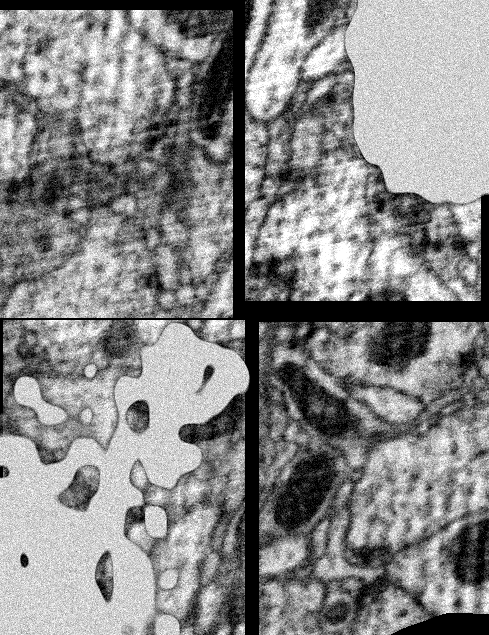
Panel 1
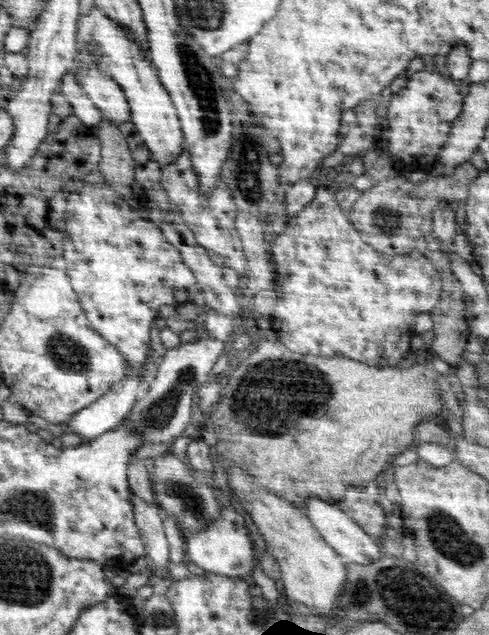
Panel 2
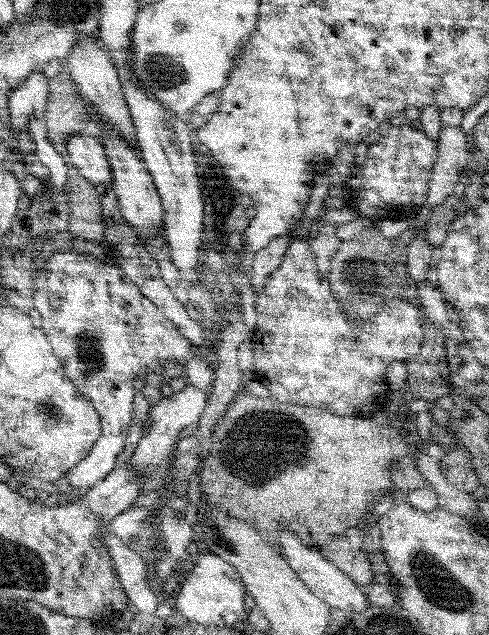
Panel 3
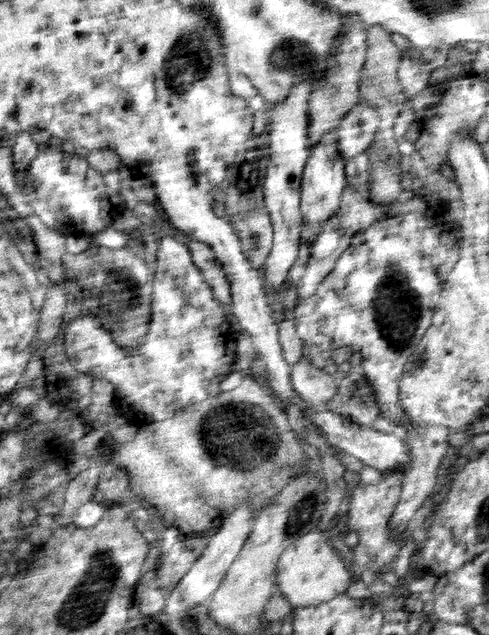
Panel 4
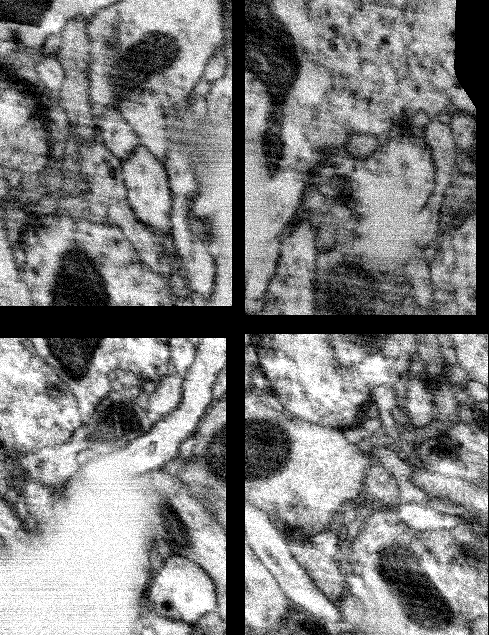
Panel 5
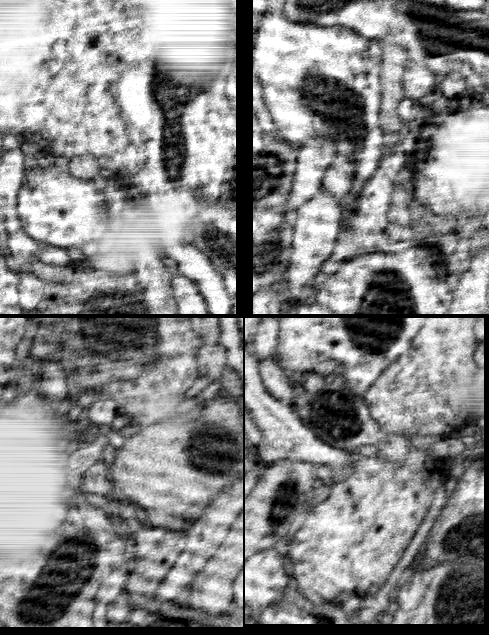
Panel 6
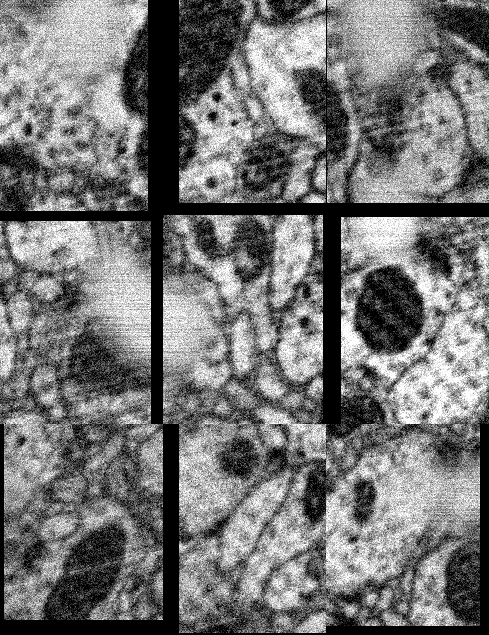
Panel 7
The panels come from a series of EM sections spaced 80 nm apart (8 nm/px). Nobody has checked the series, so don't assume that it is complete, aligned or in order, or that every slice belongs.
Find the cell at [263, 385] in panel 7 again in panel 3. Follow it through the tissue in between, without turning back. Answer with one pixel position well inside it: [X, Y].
[154, 455]

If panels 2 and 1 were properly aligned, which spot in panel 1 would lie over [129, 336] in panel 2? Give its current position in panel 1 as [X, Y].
[341, 326]

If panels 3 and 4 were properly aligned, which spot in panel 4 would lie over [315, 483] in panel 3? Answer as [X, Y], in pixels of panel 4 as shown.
[195, 481]

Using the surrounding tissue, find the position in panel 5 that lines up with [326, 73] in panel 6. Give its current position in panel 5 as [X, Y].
[139, 41]

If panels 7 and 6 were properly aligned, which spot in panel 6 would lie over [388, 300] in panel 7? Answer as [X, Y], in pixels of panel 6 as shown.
[387, 301]

